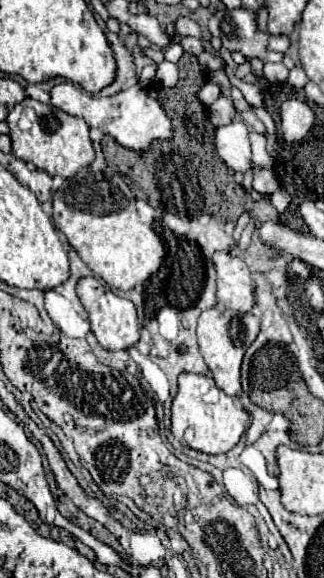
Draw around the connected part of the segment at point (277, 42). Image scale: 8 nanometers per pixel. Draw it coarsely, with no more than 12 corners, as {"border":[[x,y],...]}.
{"border":[[270,35],[273,51],[289,49],[290,41],[285,35]]}

